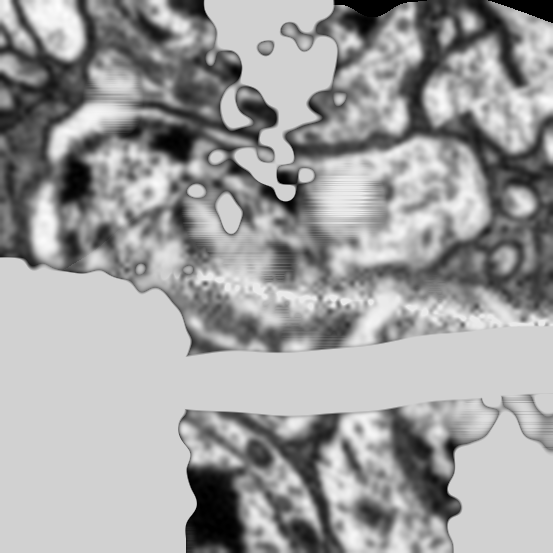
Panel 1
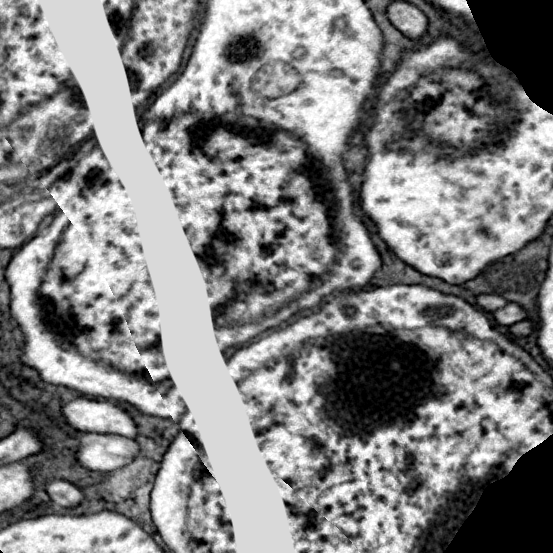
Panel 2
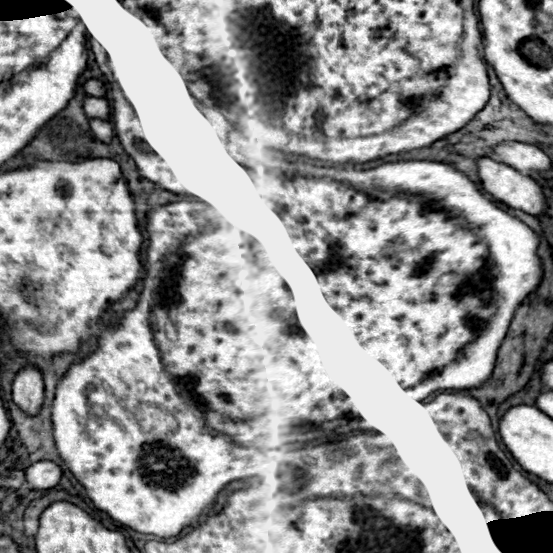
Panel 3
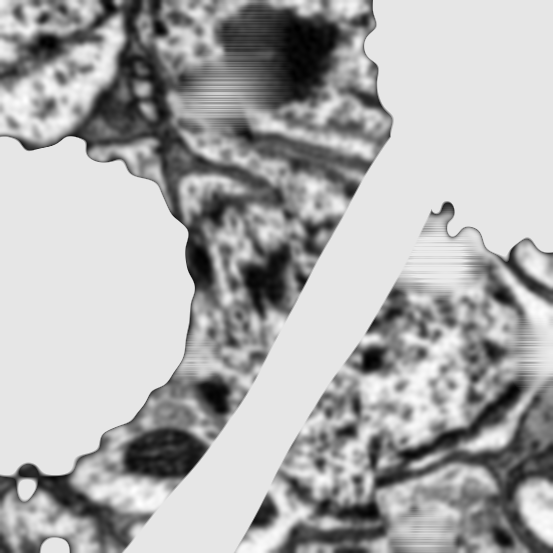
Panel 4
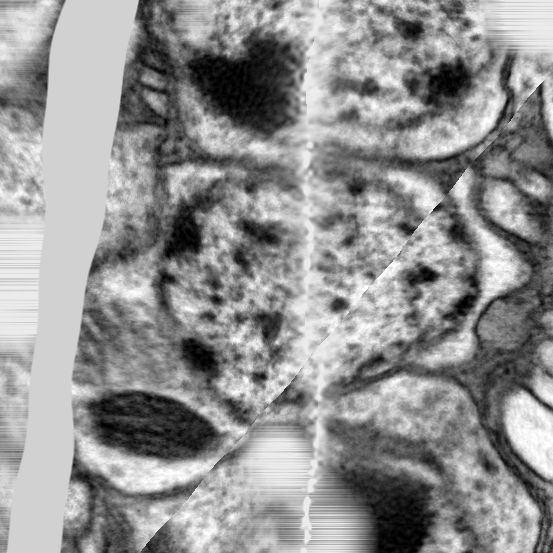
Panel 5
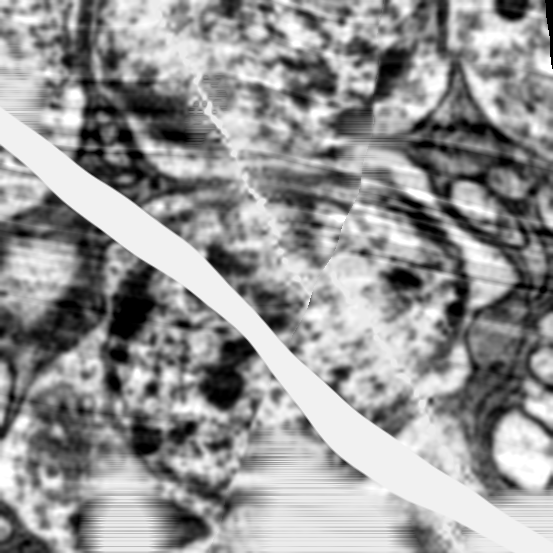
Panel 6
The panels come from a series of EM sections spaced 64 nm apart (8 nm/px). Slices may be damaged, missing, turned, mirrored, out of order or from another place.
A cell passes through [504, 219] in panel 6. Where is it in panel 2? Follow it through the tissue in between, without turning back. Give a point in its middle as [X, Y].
[83, 414]

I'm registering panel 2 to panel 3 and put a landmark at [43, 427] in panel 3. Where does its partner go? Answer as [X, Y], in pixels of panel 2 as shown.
[383, 5]

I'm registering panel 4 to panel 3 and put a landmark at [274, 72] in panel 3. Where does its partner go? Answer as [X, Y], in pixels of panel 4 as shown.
[293, 71]

